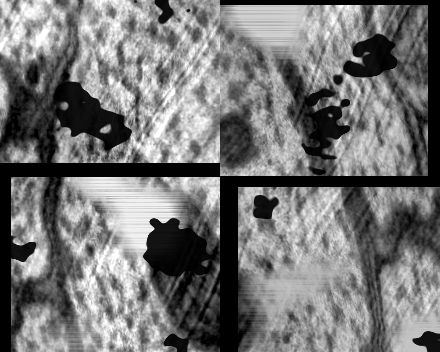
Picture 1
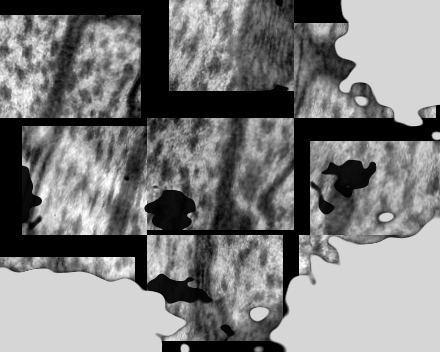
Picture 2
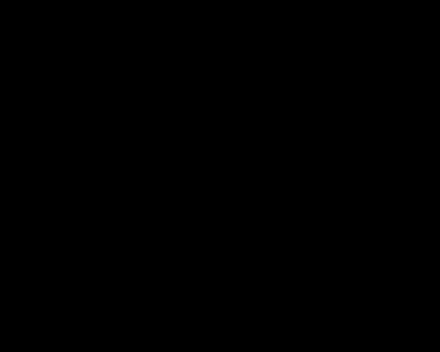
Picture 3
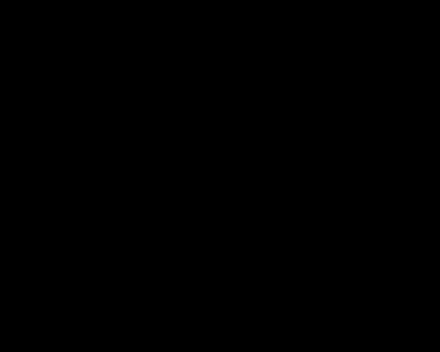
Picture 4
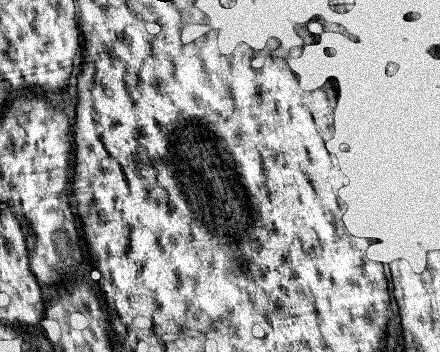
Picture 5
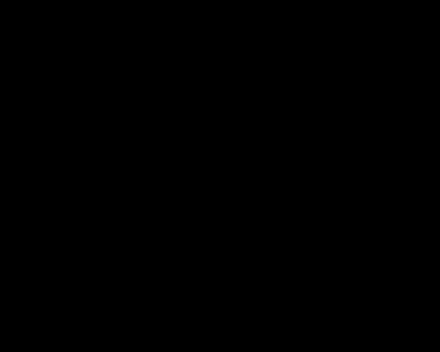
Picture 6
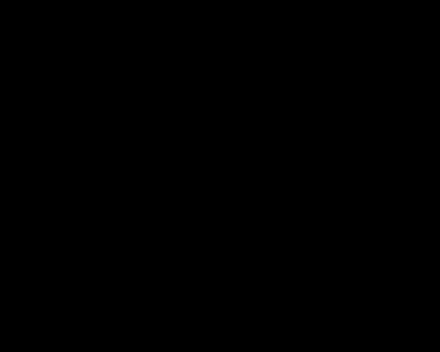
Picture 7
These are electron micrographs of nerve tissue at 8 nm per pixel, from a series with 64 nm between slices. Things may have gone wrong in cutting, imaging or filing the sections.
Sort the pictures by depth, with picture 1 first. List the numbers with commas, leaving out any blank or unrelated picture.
1, 2, 5

